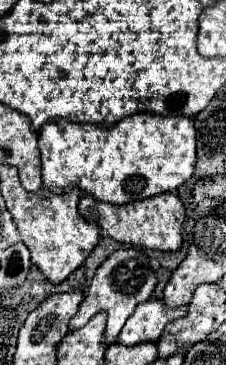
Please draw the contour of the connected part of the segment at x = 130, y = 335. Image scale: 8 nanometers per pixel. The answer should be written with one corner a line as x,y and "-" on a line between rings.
150,299
146,303
140,303
134,309
132,317
124,323
124,327
118,335
118,343
138,345
142,341
158,341
164,327
170,321
184,317
184,315
186,315
186,307
170,309
160,299

